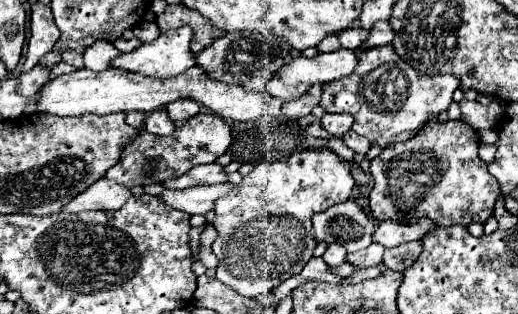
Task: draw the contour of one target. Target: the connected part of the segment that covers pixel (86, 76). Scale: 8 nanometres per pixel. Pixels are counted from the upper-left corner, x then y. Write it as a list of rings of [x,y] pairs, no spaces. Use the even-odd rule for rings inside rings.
[[[192,67],[176,77],[168,79],[150,79],[140,77],[138,73],[124,73],[122,69],[106,69],[106,71],[90,71],[80,69],[70,75],[62,75],[50,83],[46,83],[40,91],[38,101],[38,113],[54,113],[54,115],[84,115],[84,113],[98,113],[108,115],[116,111],[144,111],[152,113],[160,107],[166,107],[168,103],[176,99],[192,99],[206,109],[210,109],[214,115],[232,119],[232,121],[254,121],[260,115],[268,115],[266,101],[260,93],[252,93],[242,89],[240,85],[228,85],[222,81],[212,81],[204,77],[204,71],[198,67]]]

